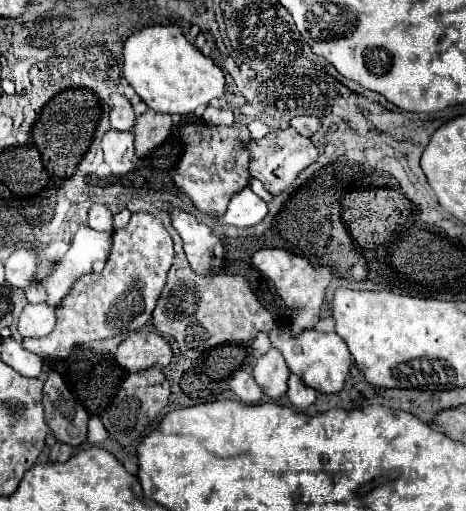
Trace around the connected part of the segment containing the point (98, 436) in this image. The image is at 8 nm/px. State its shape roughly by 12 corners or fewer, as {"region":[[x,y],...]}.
{"region":[[99,416],[89,418],[87,442],[99,446],[109,434]]}

